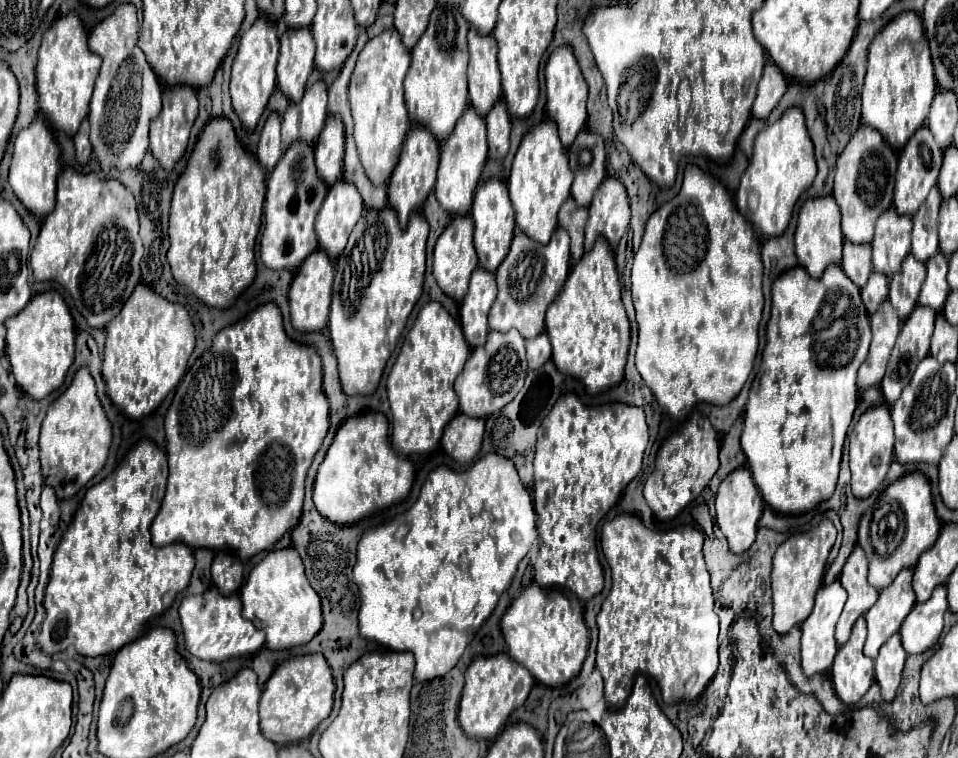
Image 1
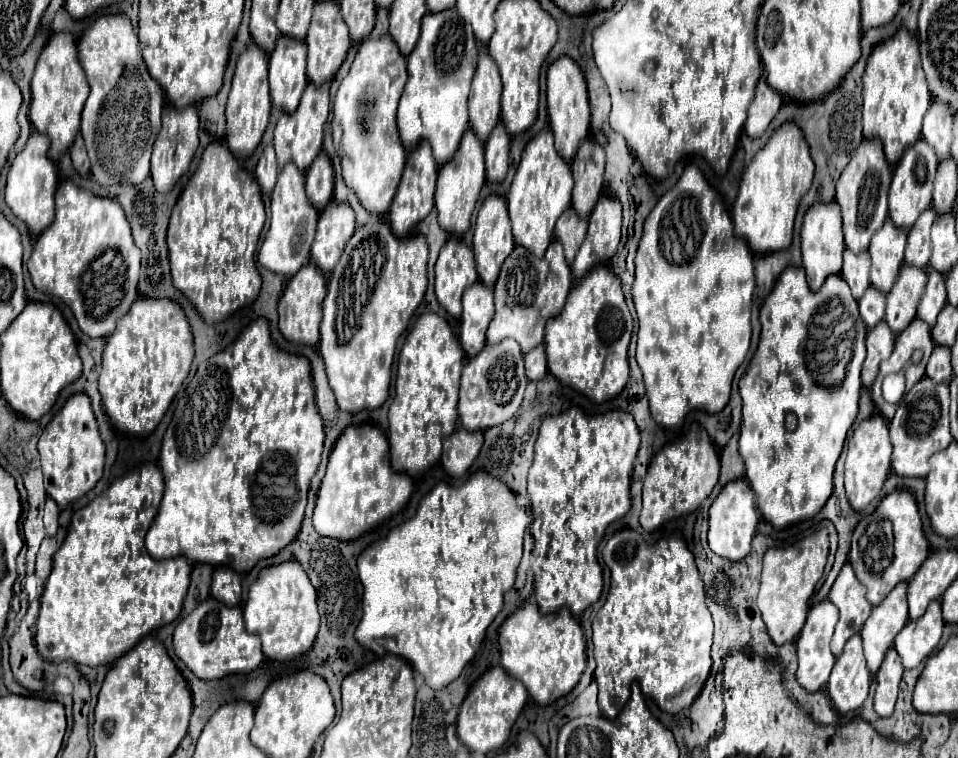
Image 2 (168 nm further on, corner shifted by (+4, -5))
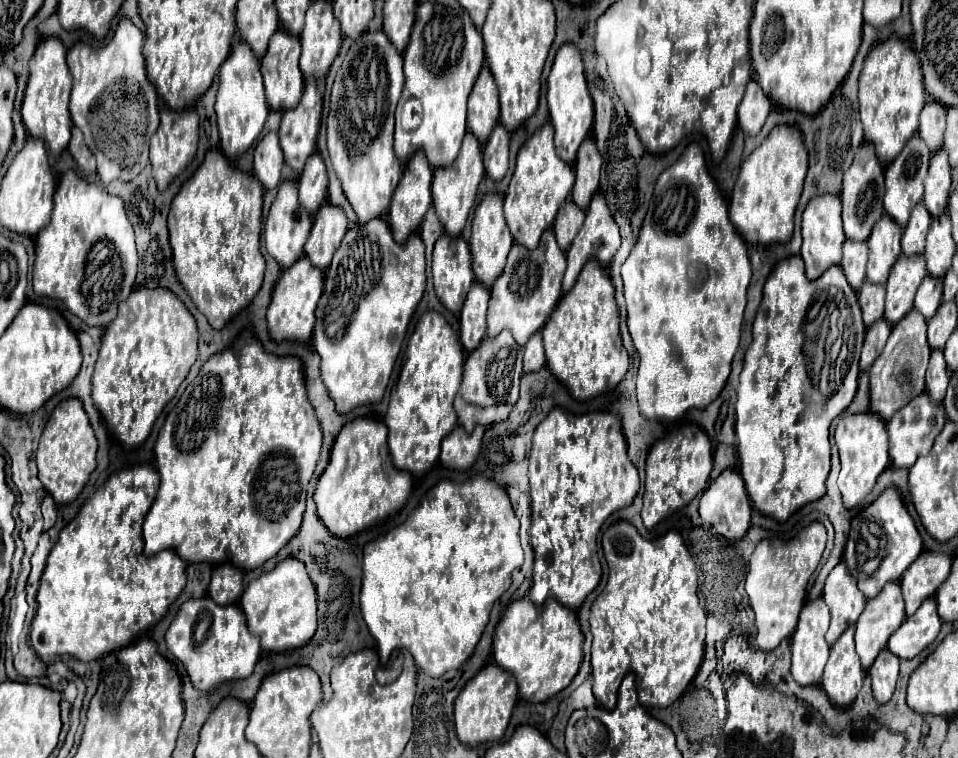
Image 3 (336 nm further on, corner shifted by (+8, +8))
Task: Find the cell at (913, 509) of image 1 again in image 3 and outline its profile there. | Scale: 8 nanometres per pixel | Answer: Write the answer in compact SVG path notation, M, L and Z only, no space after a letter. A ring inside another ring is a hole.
M888 487L872 505L862 509L852 519L850 537L844 549L844 563L850 575L856 579L860 591L872 599L888 581L898 581L920 553L922 537L914 525L914 519L910 517L900 491L896 487Z

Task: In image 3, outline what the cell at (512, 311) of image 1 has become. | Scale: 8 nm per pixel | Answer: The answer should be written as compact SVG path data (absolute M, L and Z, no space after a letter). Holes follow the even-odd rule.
M548 229L536 249L526 249L524 245L514 245L502 275L494 281L490 289L488 307L488 337L494 337L502 329L510 329L518 345L526 345L532 333L540 331L554 305L562 295L562 277L566 271L566 253L560 251L554 231Z

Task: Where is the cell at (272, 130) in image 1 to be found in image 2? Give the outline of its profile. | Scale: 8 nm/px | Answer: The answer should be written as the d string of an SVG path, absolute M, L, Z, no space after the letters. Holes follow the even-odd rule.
M268 146L256 166L256 182L260 184L260 188L264 192L272 192L274 190L274 182L278 178L278 164L276 164L276 154L274 148Z

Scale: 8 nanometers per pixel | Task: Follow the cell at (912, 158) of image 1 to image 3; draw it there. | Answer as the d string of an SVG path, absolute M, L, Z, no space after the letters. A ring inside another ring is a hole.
M914 135L902 149L902 153L886 165L886 197L884 197L884 209L890 217L894 217L894 221L904 227L906 221L910 219L910 211L914 209L914 205L918 205L922 201L924 195L924 179L928 173L928 161L930 161L930 149L928 145L922 141L922 137Z

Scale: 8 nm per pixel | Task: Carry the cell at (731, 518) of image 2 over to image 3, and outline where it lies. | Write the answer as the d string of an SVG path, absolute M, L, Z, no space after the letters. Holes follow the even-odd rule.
M736 469L722 471L720 477L710 483L710 487L704 491L704 495L700 499L702 521L708 523L716 533L720 533L722 537L726 537L730 541L738 541L746 535L746 531L750 527L750 515L752 515L752 507L746 497L742 475Z

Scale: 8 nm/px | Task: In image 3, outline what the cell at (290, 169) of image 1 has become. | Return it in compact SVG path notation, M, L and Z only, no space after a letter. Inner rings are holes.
M282 181L278 187L278 195L270 207L266 225L264 225L264 243L268 253L284 267L288 269L302 253L304 253L304 243L308 239L312 227L312 217L310 213L298 203L298 183L296 181Z

